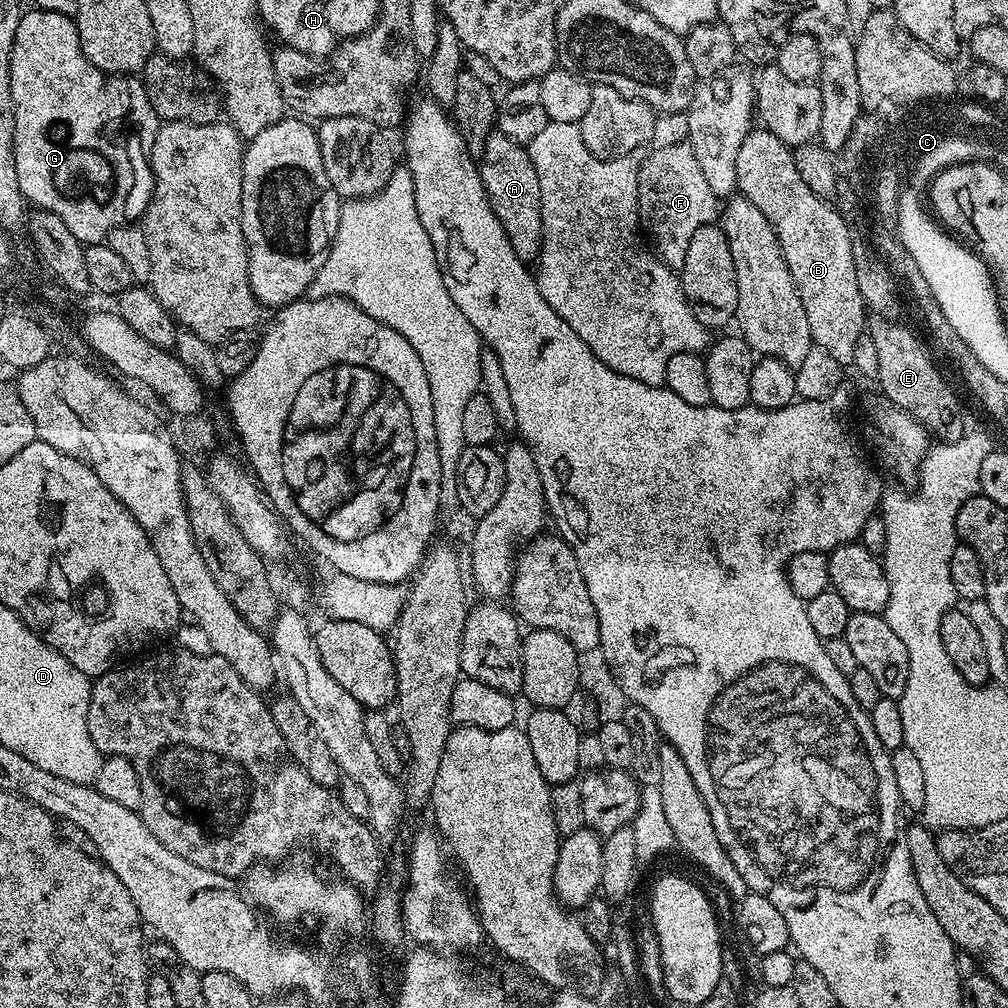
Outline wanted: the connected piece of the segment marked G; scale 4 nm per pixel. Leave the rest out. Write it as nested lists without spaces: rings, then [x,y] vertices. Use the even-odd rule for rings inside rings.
[[[33,7],[32,12],[25,11],[18,22],[18,34],[14,34],[14,46],[10,50],[10,94],[14,105],[14,170],[18,170],[18,186],[20,193],[29,205],[41,212],[53,212],[66,222],[66,227],[74,238],[87,246],[107,241],[110,230],[114,230],[125,219],[124,207],[128,204],[128,195],[136,184],[136,168],[132,159],[140,148],[140,140],[151,142],[156,136],[158,119],[154,107],[150,104],[147,90],[140,78],[129,78],[124,74],[109,74],[94,66],[86,58],[80,45],[76,21],[73,17],[63,16],[45,8]]]

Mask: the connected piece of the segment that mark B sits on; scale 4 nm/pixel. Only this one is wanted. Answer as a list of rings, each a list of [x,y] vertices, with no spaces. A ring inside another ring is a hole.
[[[763,126],[753,127],[742,142],[736,187],[739,195],[754,202],[766,214],[770,226],[774,226],[810,322],[813,345],[826,350],[841,366],[851,365],[854,346],[866,332],[866,310],[860,304],[851,257],[847,255],[854,247],[849,221],[829,201],[806,186],[795,166],[793,149]]]

